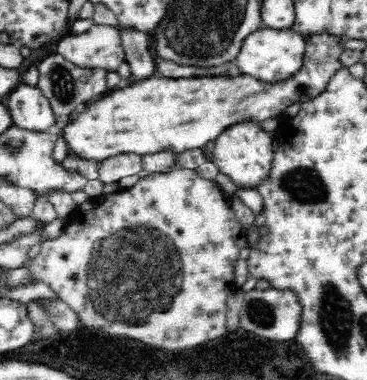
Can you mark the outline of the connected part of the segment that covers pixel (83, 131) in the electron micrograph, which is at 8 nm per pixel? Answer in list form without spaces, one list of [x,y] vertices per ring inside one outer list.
[[[320,34],[317,36],[310,36],[305,41],[305,53],[303,57],[303,66],[290,81],[282,82],[282,85],[266,85],[263,84],[262,81],[254,80],[248,76],[243,76],[235,72],[235,74],[231,77],[220,77],[220,76],[200,76],[200,77],[191,77],[187,79],[171,79],[166,78],[161,75],[156,75],[154,77],[150,77],[150,79],[138,80],[133,84],[129,84],[128,86],[122,86],[119,89],[112,90],[107,96],[103,96],[97,101],[92,101],[92,103],[86,103],[82,107],[78,109],[77,112],[72,114],[74,119],[62,129],[62,135],[64,135],[64,139],[66,139],[66,143],[68,143],[68,149],[70,151],[74,151],[76,155],[80,155],[82,159],[96,159],[96,161],[101,162],[102,160],[108,159],[110,157],[114,157],[120,153],[136,153],[139,156],[146,155],[146,153],[158,153],[158,151],[175,151],[176,153],[182,153],[182,151],[186,151],[186,149],[196,149],[202,148],[204,143],[208,143],[208,141],[214,141],[220,133],[226,127],[230,127],[230,125],[234,125],[234,123],[238,123],[238,121],[246,121],[246,119],[255,119],[256,121],[264,121],[272,117],[277,117],[283,115],[285,109],[292,105],[293,103],[300,103],[302,101],[306,101],[306,99],[310,99],[312,97],[316,97],[319,93],[322,93],[324,89],[326,89],[327,84],[330,82],[330,79],[334,76],[336,71],[339,71],[342,68],[342,64],[340,64],[340,53],[342,53],[343,47],[339,43],[339,39],[336,36],[330,36],[328,34]]]

